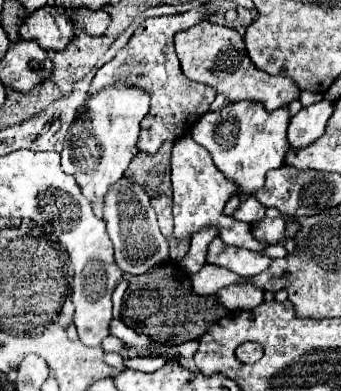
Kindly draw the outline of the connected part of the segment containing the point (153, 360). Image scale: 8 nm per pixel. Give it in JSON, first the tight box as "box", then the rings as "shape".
{"box":[125,357,165,371],"shape":[[[133,357],[133,359],[127,359],[125,363],[129,369],[135,369],[135,371],[157,371],[165,365],[165,359],[163,357]]]}

